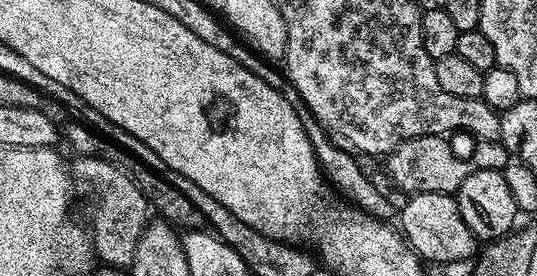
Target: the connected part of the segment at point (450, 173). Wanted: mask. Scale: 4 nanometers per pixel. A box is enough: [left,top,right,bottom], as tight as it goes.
[384,136,511,194]

